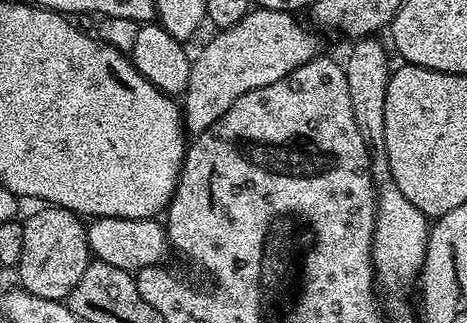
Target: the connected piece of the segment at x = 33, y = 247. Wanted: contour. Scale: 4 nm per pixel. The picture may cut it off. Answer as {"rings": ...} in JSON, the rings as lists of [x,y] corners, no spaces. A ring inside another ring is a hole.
{"rings":[[[55,206],[37,208],[40,209],[29,220],[23,221],[18,284],[30,294],[38,294],[38,298],[64,302],[74,290],[74,286],[78,286],[78,278],[86,274],[86,266],[90,263],[88,230],[85,221],[70,210]]]}

